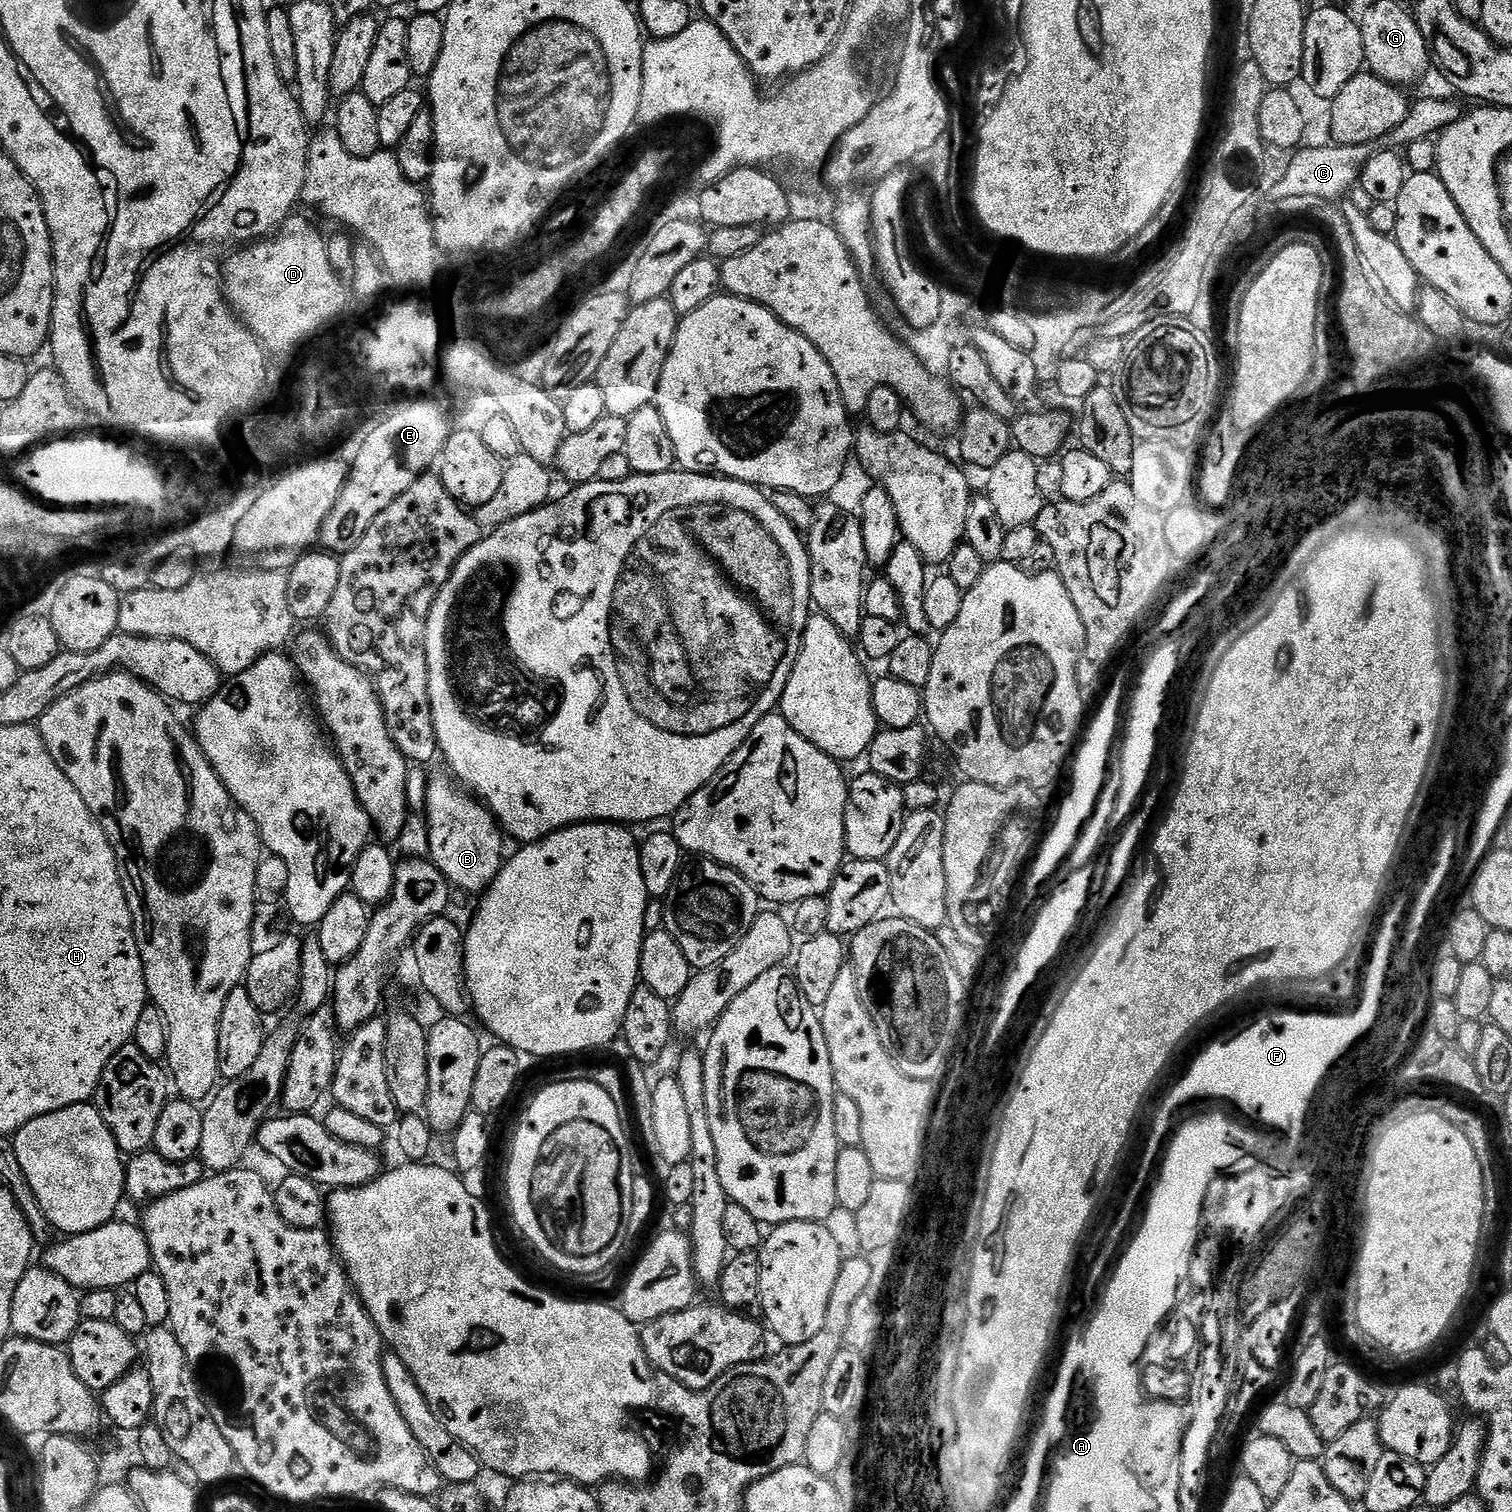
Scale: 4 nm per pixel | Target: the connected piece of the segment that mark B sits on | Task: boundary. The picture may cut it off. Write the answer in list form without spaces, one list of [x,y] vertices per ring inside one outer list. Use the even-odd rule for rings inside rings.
[[[443,775],[434,777],[424,792],[424,808],[428,811],[427,855],[453,889],[483,894],[504,864],[501,849],[505,833],[490,809],[461,788],[451,775]]]

